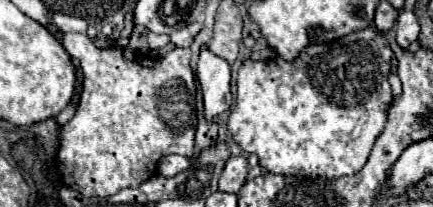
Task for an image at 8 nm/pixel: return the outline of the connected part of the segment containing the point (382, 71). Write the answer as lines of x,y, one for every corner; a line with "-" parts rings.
369,26
337,42
307,46
295,62
285,62
283,58
271,62
245,60
237,74
237,100
229,114
227,130
247,154
257,154
259,166
271,174
329,180
353,176
365,166
373,142
387,122
387,108
393,100
387,82
391,58
387,38

